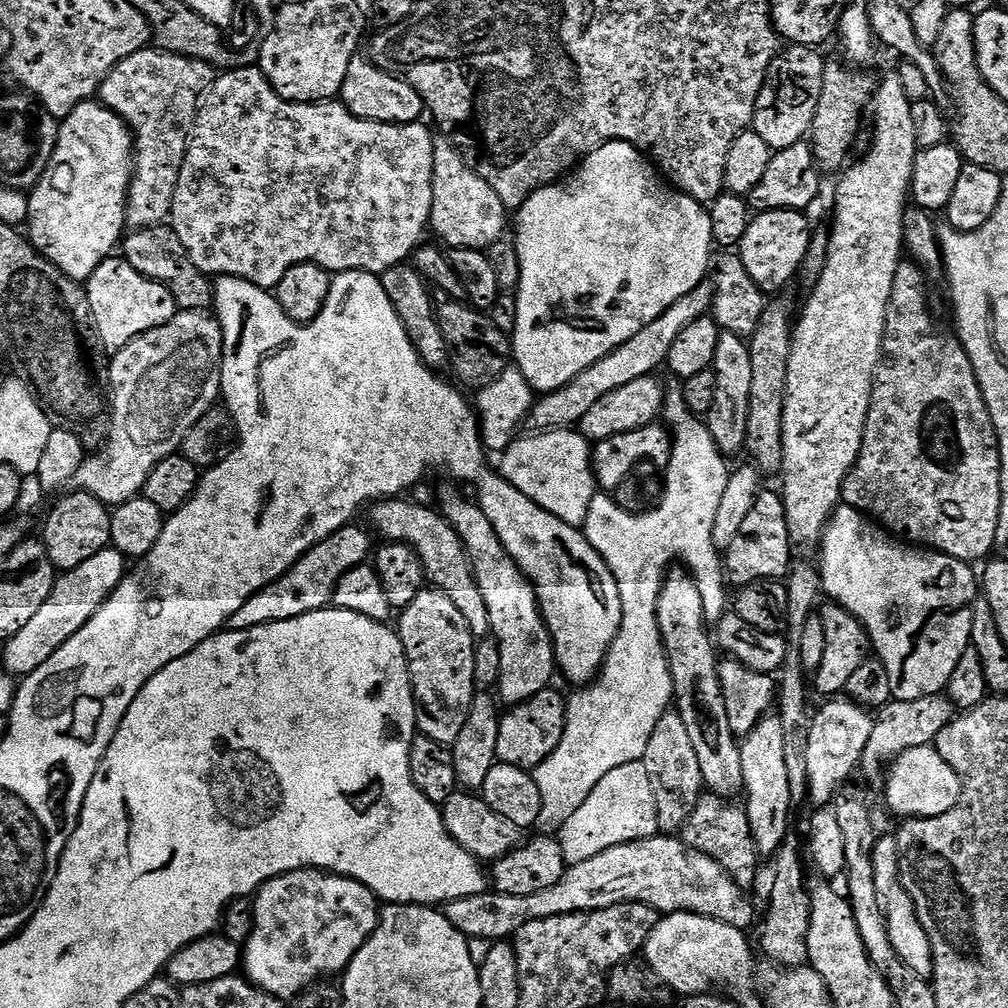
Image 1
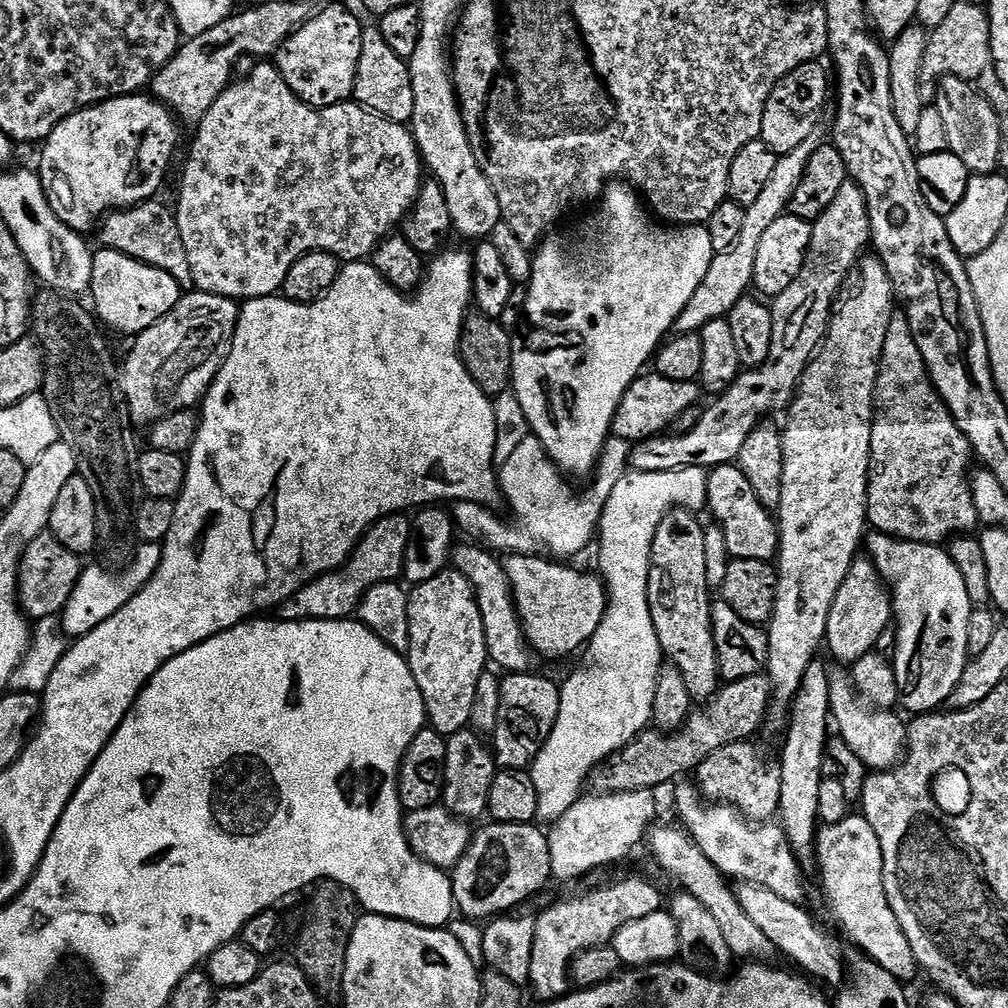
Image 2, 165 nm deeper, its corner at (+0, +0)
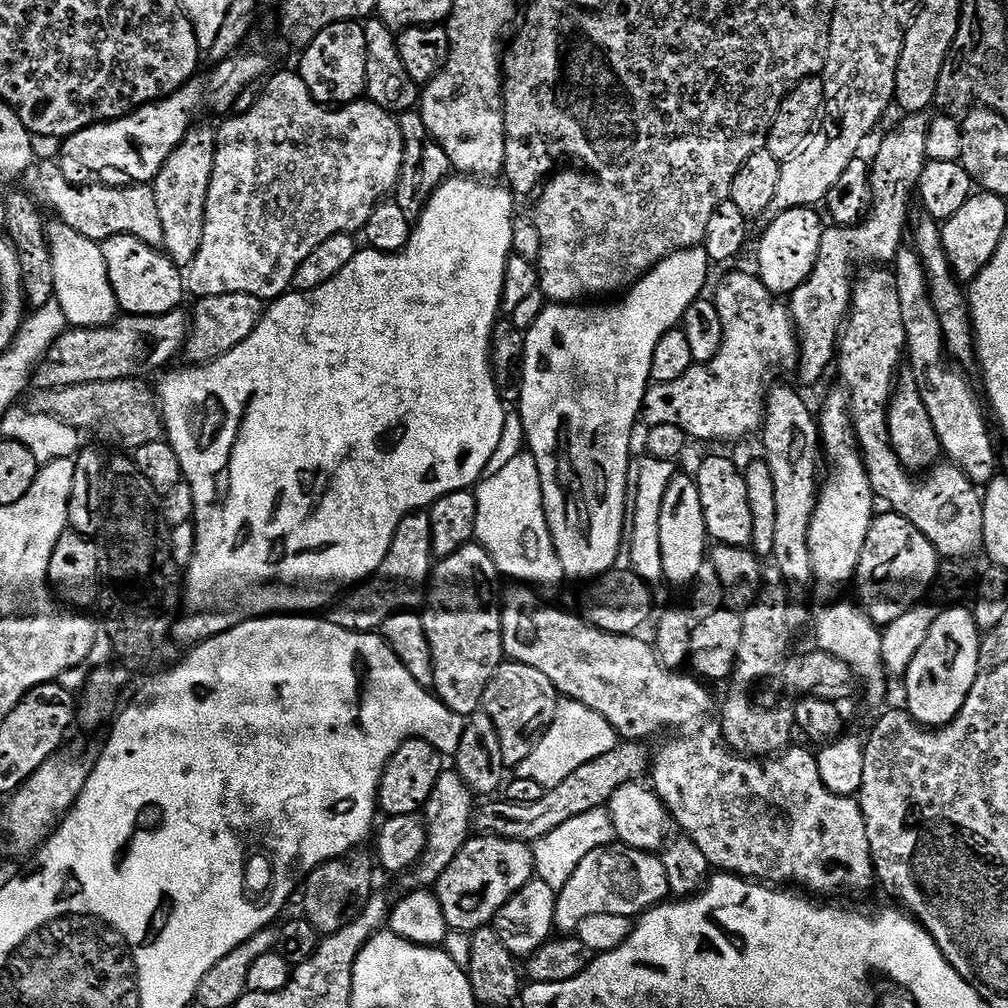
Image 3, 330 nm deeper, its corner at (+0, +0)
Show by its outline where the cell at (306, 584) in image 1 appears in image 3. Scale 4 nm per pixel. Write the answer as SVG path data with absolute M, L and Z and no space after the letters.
M421 510L404 516L394 534L394 542L378 570L369 580L353 587L340 605L329 607L326 619L334 626L351 632L376 632L395 612L419 609L426 599L426 585L434 567L430 542L430 518Z

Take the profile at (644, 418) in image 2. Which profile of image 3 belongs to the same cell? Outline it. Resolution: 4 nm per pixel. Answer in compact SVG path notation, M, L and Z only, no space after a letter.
M732 272L720 280L714 303L718 318L726 321L726 331L718 354L705 364L693 363L692 369L682 378L665 384L652 384L644 395L643 423L651 428L681 428L688 438L696 440L744 440L751 432L761 431L764 422L765 393L768 367L771 364L788 364L797 359L798 345L792 321L780 309L781 301L765 288L759 275L748 272Z

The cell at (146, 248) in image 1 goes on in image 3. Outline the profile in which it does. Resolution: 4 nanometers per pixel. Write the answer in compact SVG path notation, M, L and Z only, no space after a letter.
M37 159L22 177L24 188L40 204L45 204L55 219L70 230L78 230L86 238L103 242L115 236L133 236L146 246L163 249L161 216L155 196L147 184L129 183L128 188L107 188L104 184L88 184L79 188L64 177L64 172L52 160Z

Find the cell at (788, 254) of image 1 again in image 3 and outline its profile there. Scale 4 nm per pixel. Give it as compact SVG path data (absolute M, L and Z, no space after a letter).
M815 207L786 210L786 214L776 216L772 224L763 229L764 237L760 240L760 249L756 252L756 264L760 281L765 288L777 297L787 297L802 282L810 278L814 262L818 262L818 246L822 246L822 234L825 221Z

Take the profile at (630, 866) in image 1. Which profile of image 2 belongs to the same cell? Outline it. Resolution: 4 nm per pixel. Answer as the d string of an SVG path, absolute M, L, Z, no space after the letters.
M740 882L735 885L734 891L740 899L742 910L746 910L747 916L750 917L750 922L754 922L754 926L758 926L762 934L766 934L777 953L789 956L801 973L807 974L813 981L821 980L824 984L840 986L845 983L845 953L840 953L839 946L832 944L831 938L820 929L819 922L804 909L804 906L786 902L786 898L778 898L778 894L766 890L766 886L757 884Z

